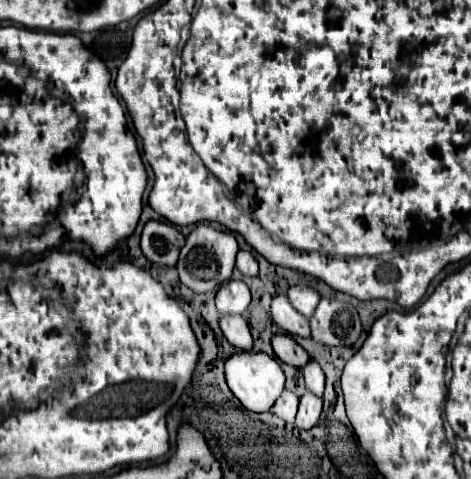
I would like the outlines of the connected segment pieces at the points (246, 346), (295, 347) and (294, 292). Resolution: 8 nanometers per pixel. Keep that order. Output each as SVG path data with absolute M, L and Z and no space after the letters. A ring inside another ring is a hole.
M225 314L225 316L221 316L219 324L221 324L221 330L223 330L225 338L227 338L233 346L237 346L237 348L241 348L241 350L251 350L253 338L251 338L249 324L247 324L245 316L241 316L241 314L237 314L237 316Z
M273 334L271 336L271 346L273 346L277 358L283 360L285 364L301 368L305 362L309 362L309 354L293 340L293 336Z
M295 284L287 290L287 298L289 302L293 304L295 310L299 310L303 316L311 318L313 310L317 308L317 302L319 302L319 292L309 288L309 286L301 286L301 284Z

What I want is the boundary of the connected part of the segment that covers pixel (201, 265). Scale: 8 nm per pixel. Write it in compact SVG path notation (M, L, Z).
M197 224L187 236L187 242L179 254L177 270L179 270L181 282L189 286L193 292L209 292L213 288L219 288L223 282L231 278L231 272L235 268L237 250L239 246L231 232L217 230L209 224Z

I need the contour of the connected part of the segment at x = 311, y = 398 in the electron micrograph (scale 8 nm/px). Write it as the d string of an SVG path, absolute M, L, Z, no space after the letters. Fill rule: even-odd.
M309 390L301 396L299 402L299 412L297 412L297 428L309 430L317 424L319 414L321 414L321 406L323 406L323 398L317 398L317 394L309 394Z

